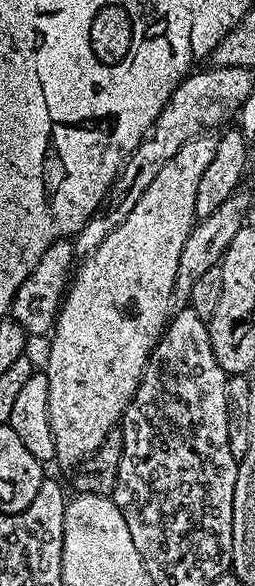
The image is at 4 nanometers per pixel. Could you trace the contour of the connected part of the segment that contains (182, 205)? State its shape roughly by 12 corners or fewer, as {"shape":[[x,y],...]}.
{"shape":[[216,137],[187,140],[66,289],[54,463],[117,427],[173,312]]}

